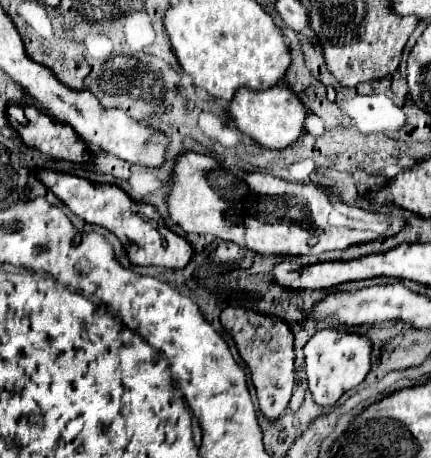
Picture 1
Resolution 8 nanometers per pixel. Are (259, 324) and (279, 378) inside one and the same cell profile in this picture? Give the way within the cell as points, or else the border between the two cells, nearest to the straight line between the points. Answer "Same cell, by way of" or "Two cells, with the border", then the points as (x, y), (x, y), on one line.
Same cell, by way of (283, 347)

